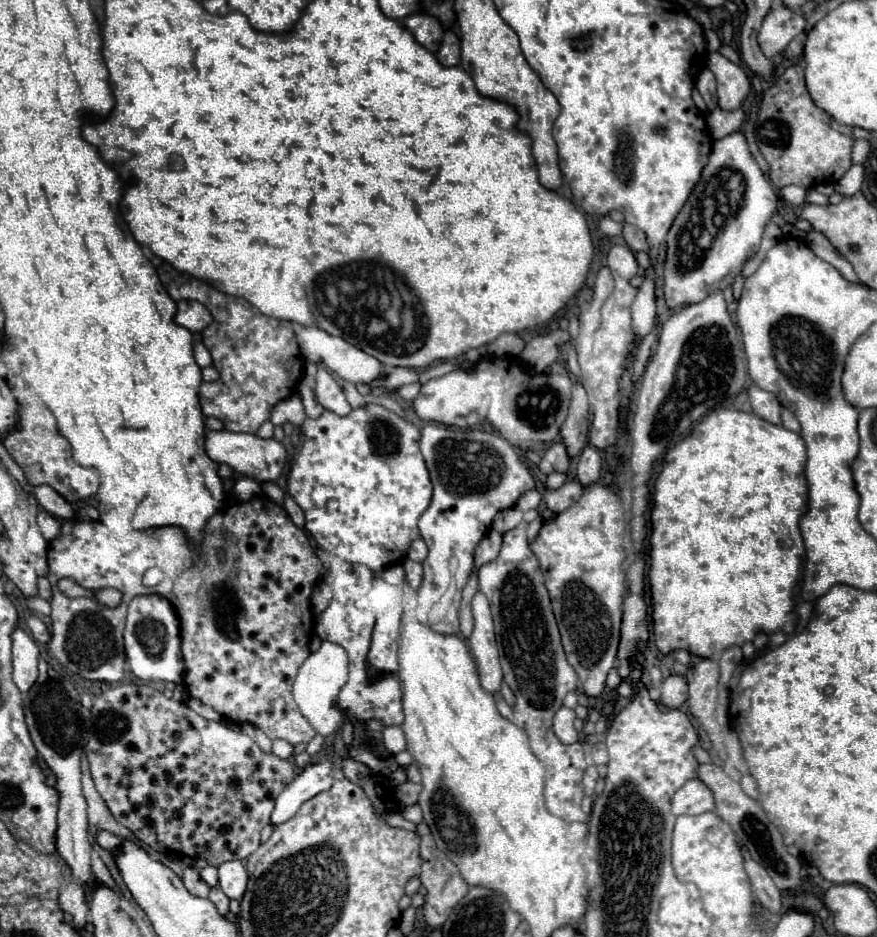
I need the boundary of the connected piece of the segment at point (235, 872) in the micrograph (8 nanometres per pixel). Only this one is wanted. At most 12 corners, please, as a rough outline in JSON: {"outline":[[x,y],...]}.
{"outline":[[243,861],[219,865],[219,887],[241,899],[247,887]]}

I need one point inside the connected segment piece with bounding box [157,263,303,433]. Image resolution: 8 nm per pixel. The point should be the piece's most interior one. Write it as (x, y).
(257, 356)

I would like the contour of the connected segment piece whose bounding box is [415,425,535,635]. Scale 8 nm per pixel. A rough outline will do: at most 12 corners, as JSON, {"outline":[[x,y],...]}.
{"outline":[[427,425],[417,619],[459,633],[497,511],[535,487],[503,437]]}

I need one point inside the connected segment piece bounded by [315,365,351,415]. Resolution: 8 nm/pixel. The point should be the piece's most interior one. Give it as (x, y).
(329, 394)

